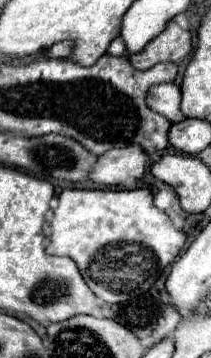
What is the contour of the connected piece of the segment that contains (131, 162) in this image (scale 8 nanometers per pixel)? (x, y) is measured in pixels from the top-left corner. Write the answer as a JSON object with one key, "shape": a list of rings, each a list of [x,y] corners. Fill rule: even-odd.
{"shape":[[[124,146],[100,154],[92,166],[88,180],[100,186],[122,186],[142,178],[150,166],[150,156],[140,146]]]}

